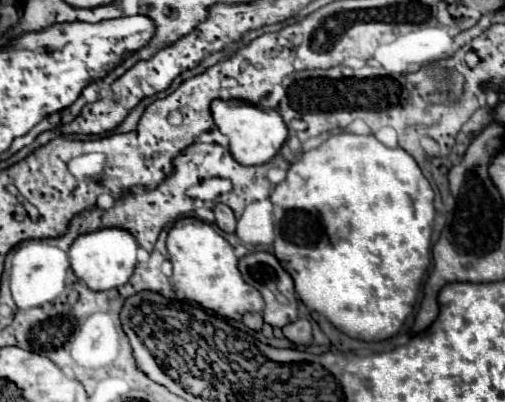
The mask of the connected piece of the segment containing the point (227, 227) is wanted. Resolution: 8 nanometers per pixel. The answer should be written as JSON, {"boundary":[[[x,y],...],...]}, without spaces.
{"boundary":[[[216,204],[214,214],[216,214],[216,224],[222,232],[234,232],[236,230],[236,216],[234,216],[232,208],[228,208],[226,204]]]}

